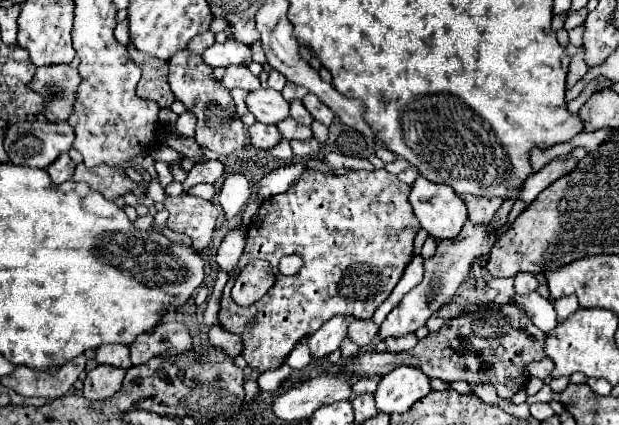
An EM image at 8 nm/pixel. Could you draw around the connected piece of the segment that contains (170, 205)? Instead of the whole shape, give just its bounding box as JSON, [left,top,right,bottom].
[163,192,219,252]

